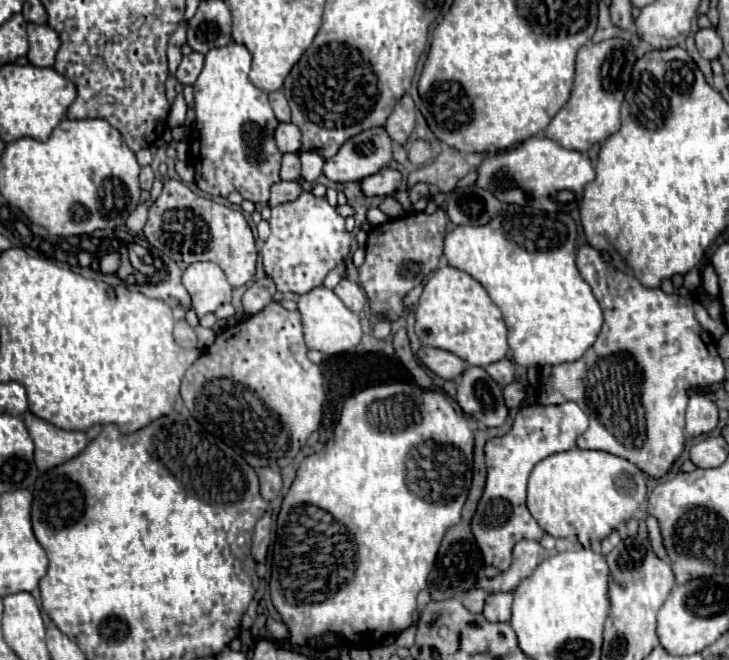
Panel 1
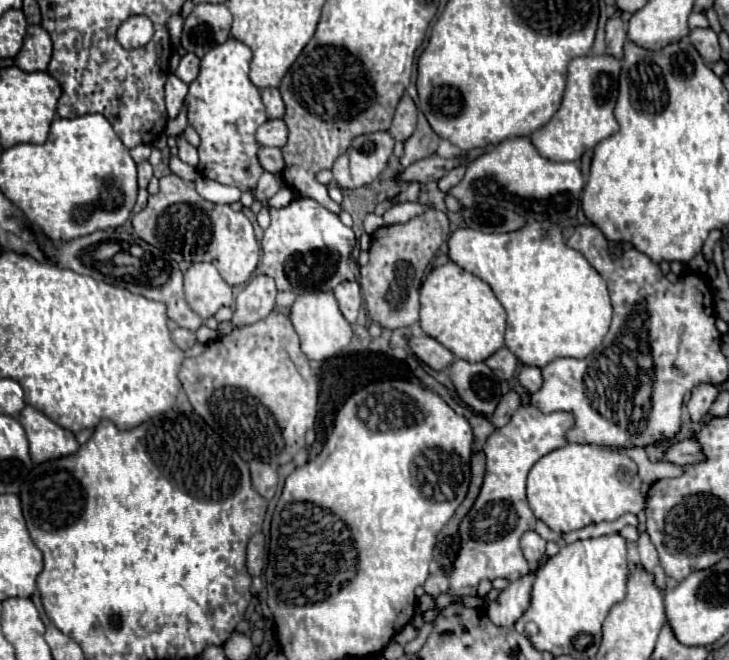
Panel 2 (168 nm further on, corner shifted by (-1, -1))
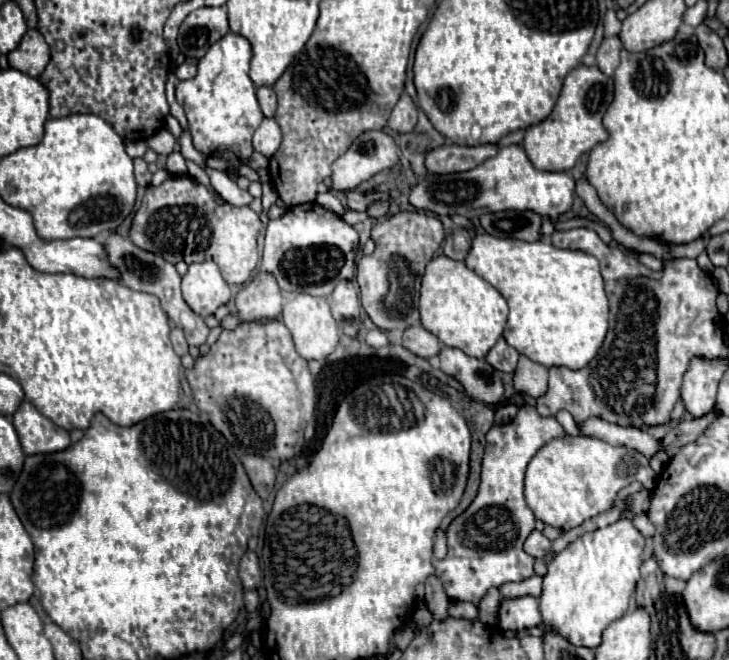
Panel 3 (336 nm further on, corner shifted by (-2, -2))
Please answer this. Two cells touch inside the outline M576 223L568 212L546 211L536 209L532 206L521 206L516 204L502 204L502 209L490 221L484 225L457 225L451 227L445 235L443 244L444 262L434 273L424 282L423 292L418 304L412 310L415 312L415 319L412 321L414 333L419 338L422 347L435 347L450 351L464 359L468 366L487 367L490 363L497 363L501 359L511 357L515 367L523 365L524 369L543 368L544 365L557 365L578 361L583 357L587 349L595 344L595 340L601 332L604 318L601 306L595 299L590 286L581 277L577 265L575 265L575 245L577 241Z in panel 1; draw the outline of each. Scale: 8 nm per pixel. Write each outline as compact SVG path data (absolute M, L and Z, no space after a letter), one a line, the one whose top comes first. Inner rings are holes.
M503 203L500 212L484 225L453 226L444 237L444 262L479 281L501 310L508 331L510 357L517 368L523 365L523 370L540 369L544 365L578 361L601 332L604 322L601 306L575 265L576 227L568 212Z
M445 262L435 270L434 273L424 282L423 292L418 304L412 310L415 312L415 319L412 321L414 333L419 338L422 347L435 347L450 351L464 359L468 366L487 367L490 363L497 363L501 359L510 357L510 347L508 342L508 331L501 310L489 298L489 294L479 281L473 279L471 275L455 269Z

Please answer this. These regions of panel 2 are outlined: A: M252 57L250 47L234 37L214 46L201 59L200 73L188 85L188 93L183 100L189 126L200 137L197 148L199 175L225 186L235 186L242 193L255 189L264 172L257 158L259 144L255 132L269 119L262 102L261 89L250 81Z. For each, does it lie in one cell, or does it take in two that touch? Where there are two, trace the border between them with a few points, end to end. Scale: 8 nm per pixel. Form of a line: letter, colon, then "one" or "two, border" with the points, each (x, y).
A: one

